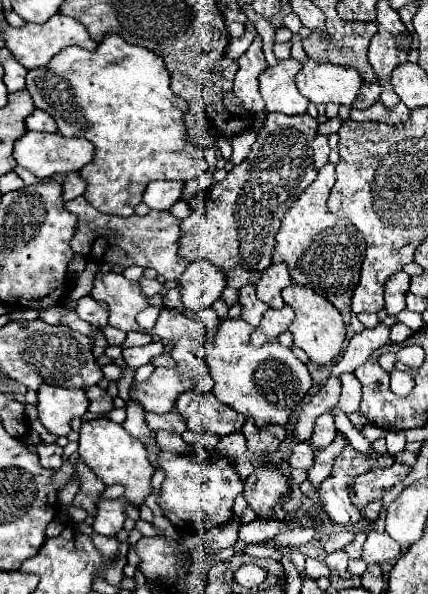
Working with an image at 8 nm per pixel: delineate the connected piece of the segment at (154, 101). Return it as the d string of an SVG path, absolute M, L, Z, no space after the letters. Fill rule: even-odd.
M106 36L94 52L78 46L62 50L46 68L30 70L26 76L26 90L32 94L36 108L42 108L54 116L58 132L62 136L80 136L92 140L96 146L94 158L80 174L86 180L84 198L100 212L114 216L132 216L140 204L142 194L152 180L194 180L208 170L208 164L200 150L186 142L184 112L188 102L170 90L170 72L164 60L154 52L128 44L120 36Z

